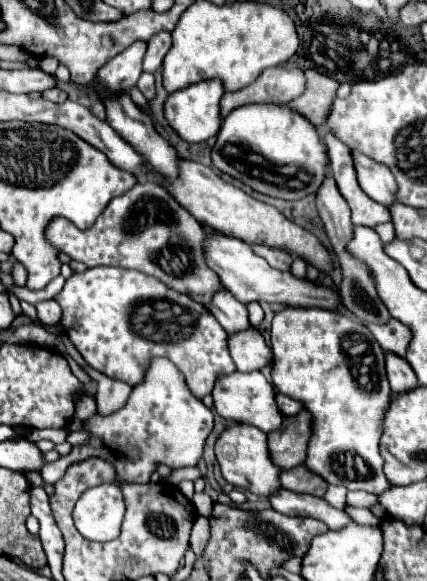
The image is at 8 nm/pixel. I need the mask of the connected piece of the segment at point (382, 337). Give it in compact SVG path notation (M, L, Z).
M391 318L389 324L383 324L383 326L369 324L367 328L369 328L369 332L373 332L375 340L381 344L381 348L385 352L393 352L401 358L405 356L405 350L411 342L411 334L409 334L409 328L403 326L399 320Z

